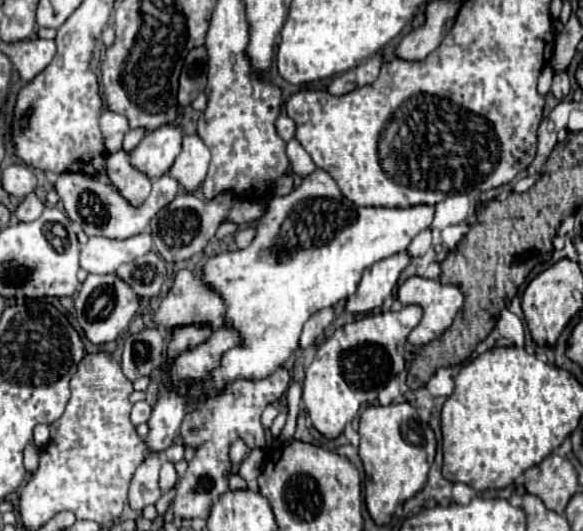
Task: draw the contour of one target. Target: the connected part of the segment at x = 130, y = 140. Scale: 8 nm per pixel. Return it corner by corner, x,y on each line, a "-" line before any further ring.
130,130
126,136
124,136
124,144
122,144
122,150
126,150
126,152
130,152
140,140
142,140
142,136
144,136
144,130

